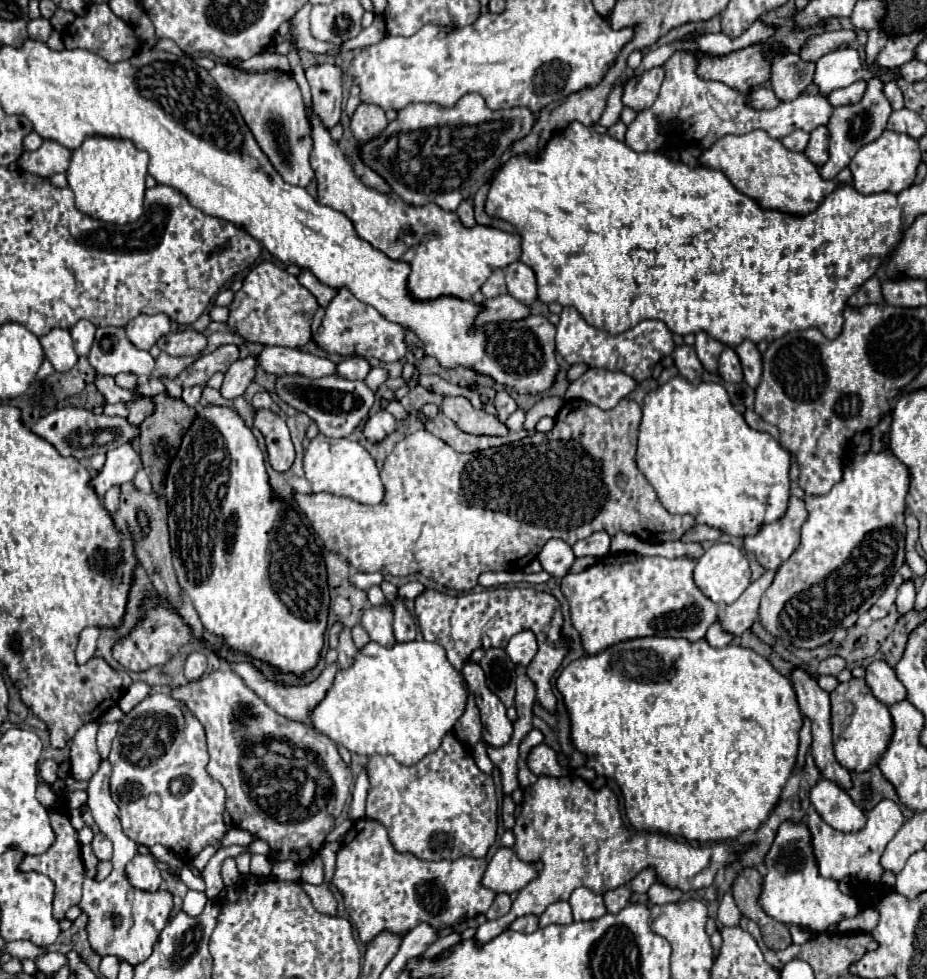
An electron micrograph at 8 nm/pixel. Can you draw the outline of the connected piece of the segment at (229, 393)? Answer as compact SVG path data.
M248 356L248 358L240 358L236 360L228 370L226 370L226 378L224 384L220 388L224 398L236 398L242 396L244 390L248 388L248 384L254 380L256 374L256 366L258 366L258 356Z

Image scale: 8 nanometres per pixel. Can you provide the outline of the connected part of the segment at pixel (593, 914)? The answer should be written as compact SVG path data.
M576 888L568 902L572 906L574 920L596 920L606 914L602 896L592 892L590 888Z

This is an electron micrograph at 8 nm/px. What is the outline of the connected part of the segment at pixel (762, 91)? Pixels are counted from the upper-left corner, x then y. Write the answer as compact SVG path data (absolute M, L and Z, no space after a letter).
M754 88L750 94L748 94L748 102L752 108L776 108L780 104L780 100L776 98L774 90L772 88Z

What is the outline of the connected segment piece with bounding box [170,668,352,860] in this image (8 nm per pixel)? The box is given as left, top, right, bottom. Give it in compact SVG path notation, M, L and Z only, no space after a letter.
M214 670L208 676L172 688L170 696L184 702L206 730L210 754L206 770L224 786L226 810L230 812L234 826L248 830L254 838L266 840L272 848L274 860L308 860L318 854L326 834L334 826L334 820L340 816L352 786L352 770L342 764L336 744L328 736L316 732L312 726L278 716L278 712L274 712L260 696L246 688L242 678L232 670Z

